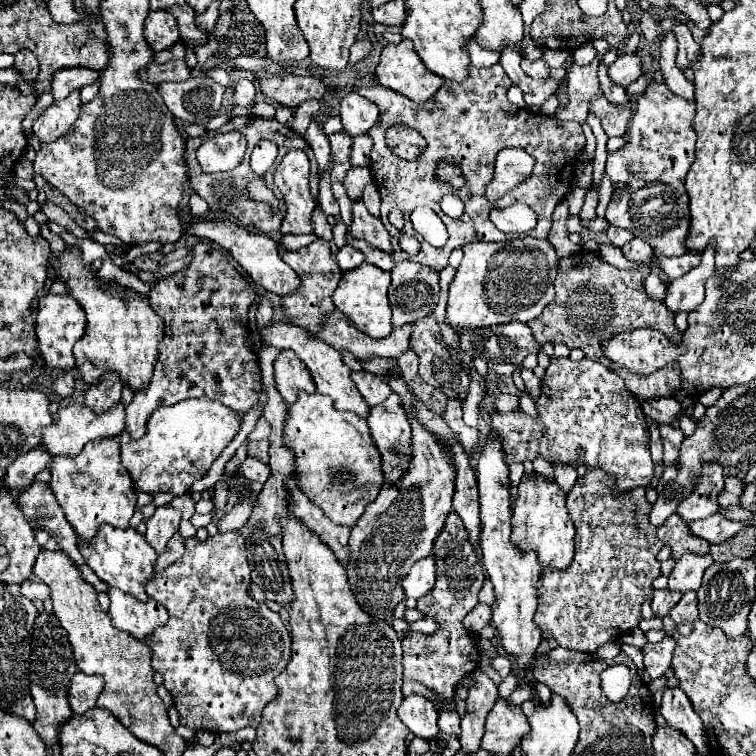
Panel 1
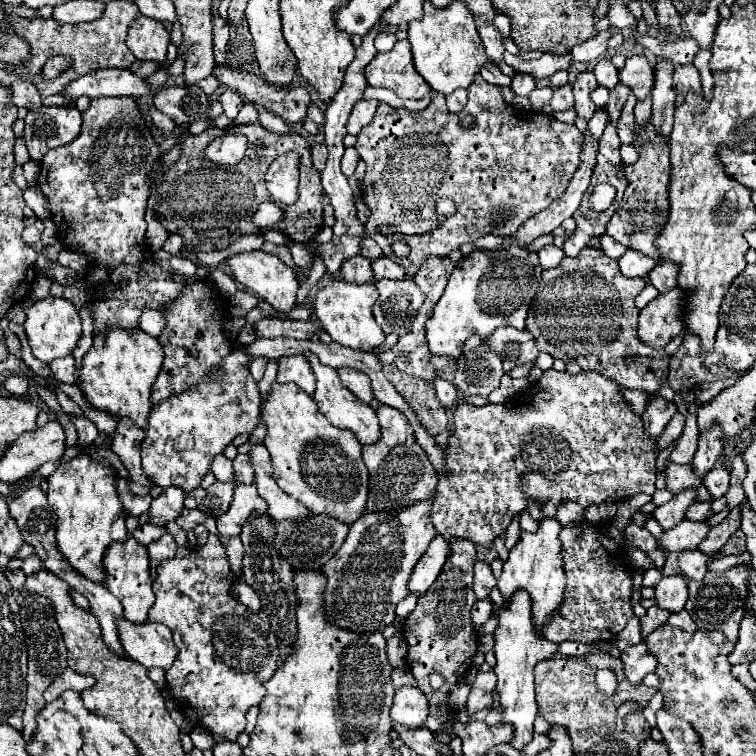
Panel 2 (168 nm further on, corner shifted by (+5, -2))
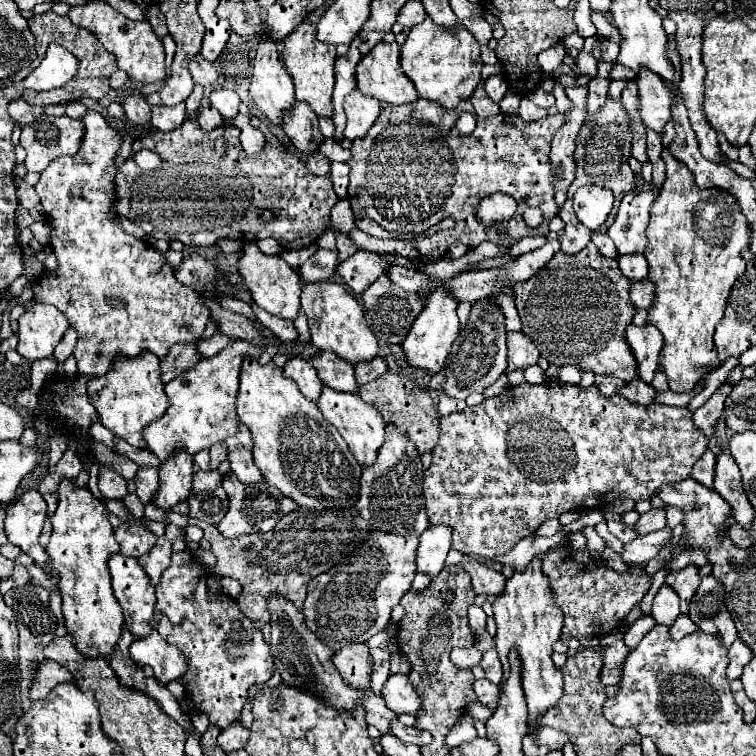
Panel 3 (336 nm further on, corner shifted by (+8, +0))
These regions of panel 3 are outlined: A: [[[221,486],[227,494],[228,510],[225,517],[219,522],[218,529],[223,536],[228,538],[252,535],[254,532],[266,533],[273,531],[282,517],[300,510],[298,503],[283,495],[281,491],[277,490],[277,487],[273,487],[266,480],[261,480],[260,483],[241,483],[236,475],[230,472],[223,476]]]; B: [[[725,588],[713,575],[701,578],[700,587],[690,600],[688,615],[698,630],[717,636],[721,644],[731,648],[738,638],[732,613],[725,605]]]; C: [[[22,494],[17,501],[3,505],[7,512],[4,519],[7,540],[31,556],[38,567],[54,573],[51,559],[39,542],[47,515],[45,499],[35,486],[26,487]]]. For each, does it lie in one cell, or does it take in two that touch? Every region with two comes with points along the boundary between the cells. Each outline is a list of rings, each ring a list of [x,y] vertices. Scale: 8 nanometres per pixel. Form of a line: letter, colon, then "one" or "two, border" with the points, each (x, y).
A: one
B: one
C: one

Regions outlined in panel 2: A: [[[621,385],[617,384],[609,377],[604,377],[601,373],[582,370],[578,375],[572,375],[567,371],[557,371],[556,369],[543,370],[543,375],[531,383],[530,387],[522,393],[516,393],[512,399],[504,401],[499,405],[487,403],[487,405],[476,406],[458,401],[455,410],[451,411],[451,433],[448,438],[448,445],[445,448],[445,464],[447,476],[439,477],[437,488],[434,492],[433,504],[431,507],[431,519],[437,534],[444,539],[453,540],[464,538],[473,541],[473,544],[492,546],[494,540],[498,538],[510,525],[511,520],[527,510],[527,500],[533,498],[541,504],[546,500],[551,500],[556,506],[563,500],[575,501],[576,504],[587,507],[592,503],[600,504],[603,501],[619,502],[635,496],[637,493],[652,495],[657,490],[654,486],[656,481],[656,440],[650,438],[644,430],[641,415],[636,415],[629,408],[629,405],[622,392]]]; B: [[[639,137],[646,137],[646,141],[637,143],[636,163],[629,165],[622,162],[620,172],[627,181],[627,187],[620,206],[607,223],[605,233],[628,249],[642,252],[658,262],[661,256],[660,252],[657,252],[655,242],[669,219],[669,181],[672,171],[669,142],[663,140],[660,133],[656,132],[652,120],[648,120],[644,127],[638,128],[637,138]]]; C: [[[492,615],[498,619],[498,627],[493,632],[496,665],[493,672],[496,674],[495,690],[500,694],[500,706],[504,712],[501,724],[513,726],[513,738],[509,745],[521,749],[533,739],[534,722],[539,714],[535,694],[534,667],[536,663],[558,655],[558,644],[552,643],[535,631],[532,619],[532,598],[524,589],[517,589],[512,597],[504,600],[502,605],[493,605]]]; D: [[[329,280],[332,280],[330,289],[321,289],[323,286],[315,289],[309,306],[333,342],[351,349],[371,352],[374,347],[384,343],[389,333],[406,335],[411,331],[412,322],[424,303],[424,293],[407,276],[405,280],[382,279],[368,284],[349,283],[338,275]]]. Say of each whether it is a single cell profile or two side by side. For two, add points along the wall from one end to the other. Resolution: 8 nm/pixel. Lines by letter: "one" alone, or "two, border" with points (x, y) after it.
A: one
B: one
C: one
D: two, border (375, 282), (378, 295), (372, 305), (372, 314), (385, 335)

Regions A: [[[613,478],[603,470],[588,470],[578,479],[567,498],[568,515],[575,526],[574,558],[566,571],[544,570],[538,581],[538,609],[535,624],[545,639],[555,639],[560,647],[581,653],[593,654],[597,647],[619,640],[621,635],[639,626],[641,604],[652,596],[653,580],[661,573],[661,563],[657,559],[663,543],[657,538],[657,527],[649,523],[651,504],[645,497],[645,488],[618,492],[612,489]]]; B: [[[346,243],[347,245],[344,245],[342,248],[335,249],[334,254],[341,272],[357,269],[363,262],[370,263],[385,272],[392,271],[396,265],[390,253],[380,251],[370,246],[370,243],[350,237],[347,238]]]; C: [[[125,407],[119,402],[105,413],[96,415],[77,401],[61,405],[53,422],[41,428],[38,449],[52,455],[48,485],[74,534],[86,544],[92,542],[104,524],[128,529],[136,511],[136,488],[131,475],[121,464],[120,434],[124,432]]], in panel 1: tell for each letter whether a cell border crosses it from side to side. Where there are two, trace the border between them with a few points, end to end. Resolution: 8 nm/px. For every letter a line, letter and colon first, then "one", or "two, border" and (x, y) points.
A: one
B: two, border (347, 244), (352, 244), (358, 248), (366, 261)
C: two, border (119, 436), (90, 439), (75, 455), (58, 455), (52, 458)

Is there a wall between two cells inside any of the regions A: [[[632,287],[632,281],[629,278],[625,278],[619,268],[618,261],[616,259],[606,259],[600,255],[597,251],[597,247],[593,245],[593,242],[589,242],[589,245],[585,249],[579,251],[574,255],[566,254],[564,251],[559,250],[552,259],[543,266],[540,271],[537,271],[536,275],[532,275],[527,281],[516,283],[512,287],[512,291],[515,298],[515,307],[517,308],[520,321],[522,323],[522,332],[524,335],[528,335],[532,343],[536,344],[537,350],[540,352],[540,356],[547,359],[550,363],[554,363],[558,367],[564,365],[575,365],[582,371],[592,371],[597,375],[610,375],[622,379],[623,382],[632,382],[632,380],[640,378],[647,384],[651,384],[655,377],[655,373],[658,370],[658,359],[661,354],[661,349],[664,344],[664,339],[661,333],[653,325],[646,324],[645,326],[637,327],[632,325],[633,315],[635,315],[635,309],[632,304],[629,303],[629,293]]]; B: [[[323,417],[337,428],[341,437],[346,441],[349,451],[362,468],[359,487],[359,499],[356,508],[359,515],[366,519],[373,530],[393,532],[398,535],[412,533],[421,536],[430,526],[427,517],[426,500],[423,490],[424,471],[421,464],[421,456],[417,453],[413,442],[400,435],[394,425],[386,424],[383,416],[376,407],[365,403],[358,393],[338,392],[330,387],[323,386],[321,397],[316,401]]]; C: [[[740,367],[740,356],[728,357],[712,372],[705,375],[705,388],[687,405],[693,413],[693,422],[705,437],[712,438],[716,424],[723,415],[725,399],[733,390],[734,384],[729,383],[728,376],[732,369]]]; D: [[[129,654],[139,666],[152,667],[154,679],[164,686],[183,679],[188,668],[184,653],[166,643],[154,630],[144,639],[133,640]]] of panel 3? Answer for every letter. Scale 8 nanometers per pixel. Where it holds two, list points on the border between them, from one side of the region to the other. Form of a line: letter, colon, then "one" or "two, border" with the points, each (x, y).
A: two, border (631, 324), (625, 329), (624, 338), (636, 360), (636, 375), (638, 377)
B: two, border (386, 424), (383, 441), (374, 462), (362, 468)
C: two, border (726, 379), (709, 397), (694, 413)
D: one

